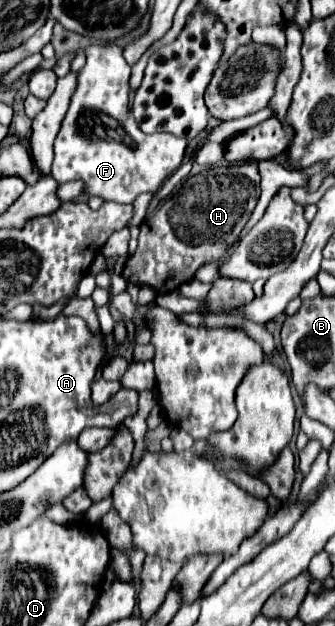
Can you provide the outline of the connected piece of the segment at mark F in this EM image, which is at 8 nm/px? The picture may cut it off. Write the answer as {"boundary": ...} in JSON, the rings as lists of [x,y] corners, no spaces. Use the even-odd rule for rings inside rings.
{"boundary":[[[116,43],[90,45],[84,53],[86,65],[78,71],[78,87],[54,143],[52,177],[58,183],[84,181],[88,197],[100,195],[106,201],[132,203],[140,193],[156,193],[164,179],[180,167],[186,139],[170,133],[146,135],[138,129],[128,109],[130,67]]]}

